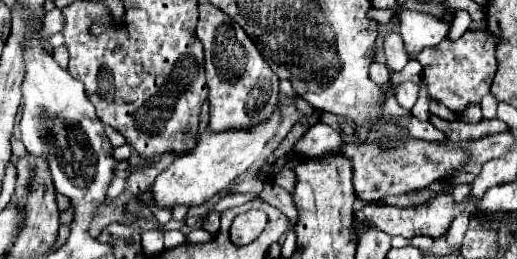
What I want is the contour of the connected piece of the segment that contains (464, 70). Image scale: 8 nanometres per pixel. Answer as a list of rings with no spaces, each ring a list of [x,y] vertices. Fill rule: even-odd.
[[[464,33],[458,41],[444,39],[434,49],[424,49],[418,61],[424,67],[424,77],[428,83],[428,93],[432,99],[444,103],[454,113],[464,113],[472,103],[480,103],[484,95],[490,93],[492,79],[496,75],[496,37],[484,33]]]

